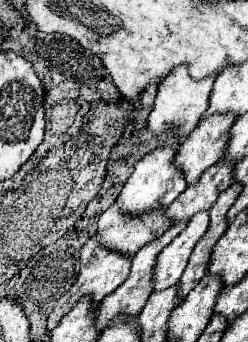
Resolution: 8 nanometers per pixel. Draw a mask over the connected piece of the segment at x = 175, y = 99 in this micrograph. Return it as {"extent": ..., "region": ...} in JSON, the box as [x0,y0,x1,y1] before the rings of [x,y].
{"extent":[147,66,215,138],"region":[[[179,66],[159,86],[155,106],[149,114],[149,126],[147,126],[149,132],[153,132],[153,134],[175,134],[175,136],[187,138],[195,130],[201,114],[205,112],[213,82],[215,82],[215,76],[213,78],[203,78],[203,80],[193,80],[189,76],[189,72],[185,70],[185,66]]]}

